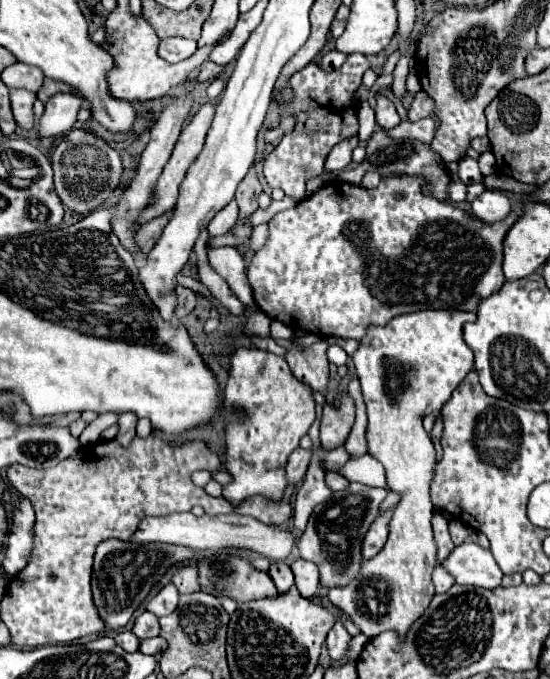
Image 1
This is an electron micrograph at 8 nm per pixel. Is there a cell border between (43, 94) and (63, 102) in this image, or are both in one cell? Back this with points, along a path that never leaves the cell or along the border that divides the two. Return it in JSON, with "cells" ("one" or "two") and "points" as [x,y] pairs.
{"cells":"two","points":[[45,104],[48,103],[48,101],[50,101],[50,99],[54,95],[57,95],[59,92],[73,92]]}

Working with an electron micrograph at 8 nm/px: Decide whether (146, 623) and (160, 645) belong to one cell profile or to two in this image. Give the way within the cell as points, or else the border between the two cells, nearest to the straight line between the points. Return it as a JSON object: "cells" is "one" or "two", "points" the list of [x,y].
{"cells":"two","points":[[141,642],[144,639],[151,639],[152,637],[159,636]]}

